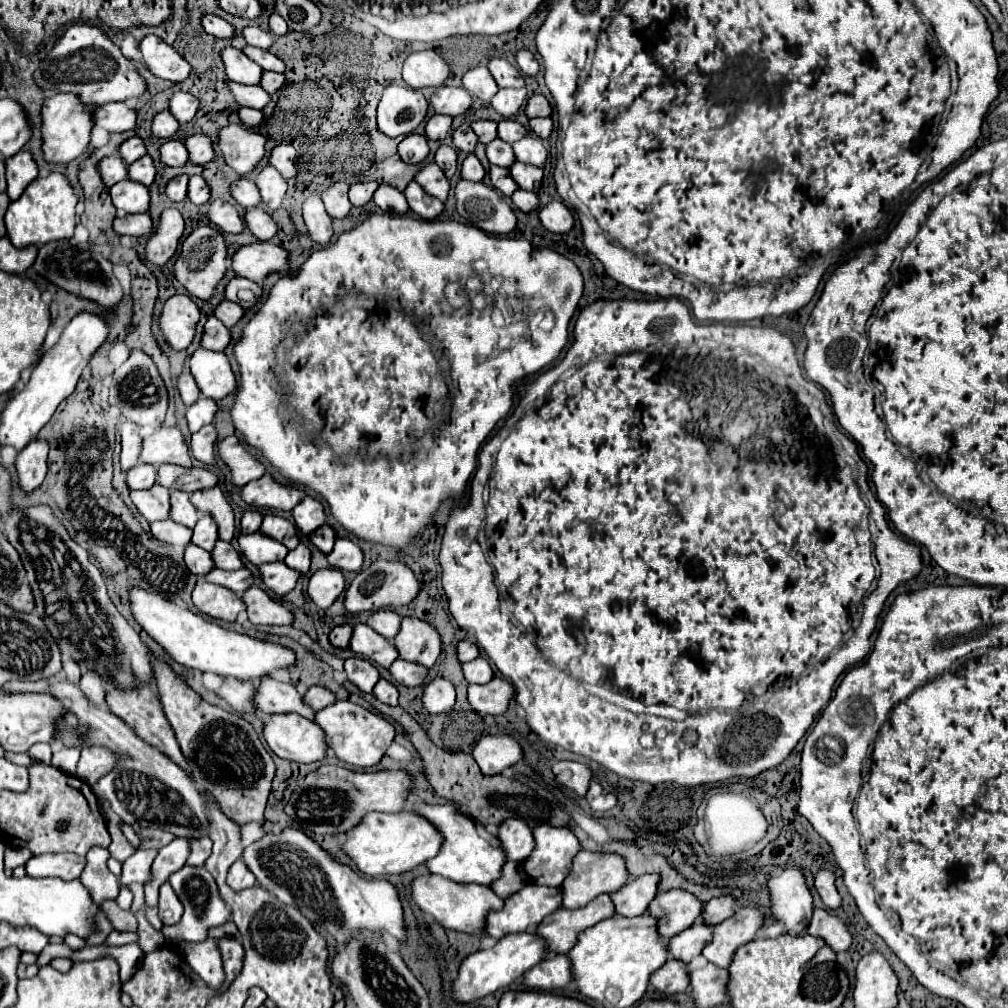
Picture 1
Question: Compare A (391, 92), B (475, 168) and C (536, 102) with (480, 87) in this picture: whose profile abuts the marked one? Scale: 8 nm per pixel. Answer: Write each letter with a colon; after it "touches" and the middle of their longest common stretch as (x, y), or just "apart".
A: apart
B: apart
C: apart

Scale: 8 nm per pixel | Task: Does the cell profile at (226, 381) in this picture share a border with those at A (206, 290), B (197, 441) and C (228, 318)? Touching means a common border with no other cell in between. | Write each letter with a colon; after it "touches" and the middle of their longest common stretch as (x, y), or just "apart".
A: apart
B: apart
C: apart

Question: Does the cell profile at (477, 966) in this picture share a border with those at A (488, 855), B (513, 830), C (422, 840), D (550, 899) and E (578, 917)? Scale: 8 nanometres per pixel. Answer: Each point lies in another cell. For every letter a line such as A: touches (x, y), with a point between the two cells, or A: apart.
A: apart
B: apart
C: apart
D: touches (516, 932)
E: touches (545, 940)

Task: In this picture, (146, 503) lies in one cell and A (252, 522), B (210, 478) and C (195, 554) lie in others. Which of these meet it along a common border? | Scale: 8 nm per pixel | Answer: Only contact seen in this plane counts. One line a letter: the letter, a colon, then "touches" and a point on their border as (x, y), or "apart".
A: apart
B: touches (164, 486)
C: apart

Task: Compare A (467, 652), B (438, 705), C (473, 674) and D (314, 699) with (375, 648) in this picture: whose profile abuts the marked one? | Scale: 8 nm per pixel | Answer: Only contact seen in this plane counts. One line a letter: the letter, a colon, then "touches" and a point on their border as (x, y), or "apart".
A: apart
B: apart
C: apart
D: apart

